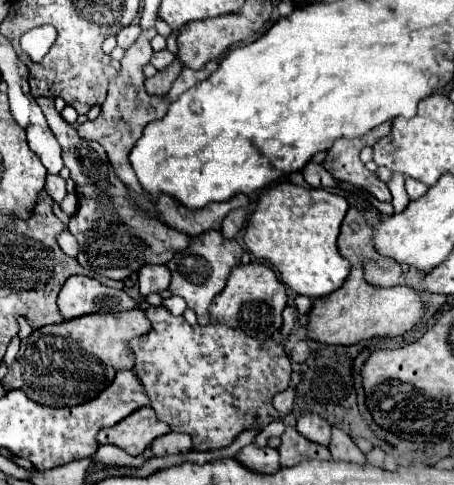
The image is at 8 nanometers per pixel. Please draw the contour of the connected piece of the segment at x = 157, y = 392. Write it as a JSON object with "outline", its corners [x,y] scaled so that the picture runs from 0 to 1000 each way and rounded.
{"outline":[[[328,633],[319,654],[333,662],[333,682],[280,707],[297,736],[293,765],[306,777],[346,864],[368,872],[381,889],[416,893],[425,930],[496,926],[526,893],[544,885],[579,885],[619,860],[597,831],[610,810],[632,802],[641,777],[641,744],[619,707],[606,707],[601,699],[566,703],[500,670],[416,670],[403,654],[381,654],[363,641],[363,633]]]}

